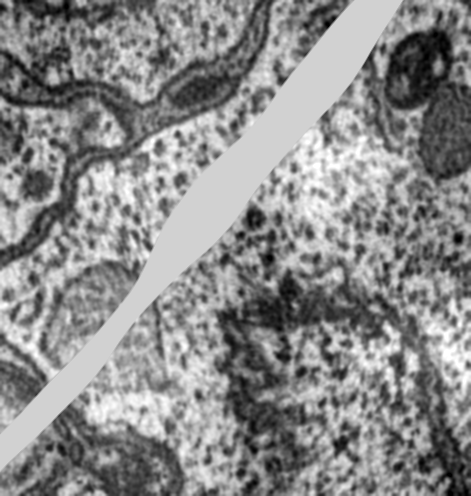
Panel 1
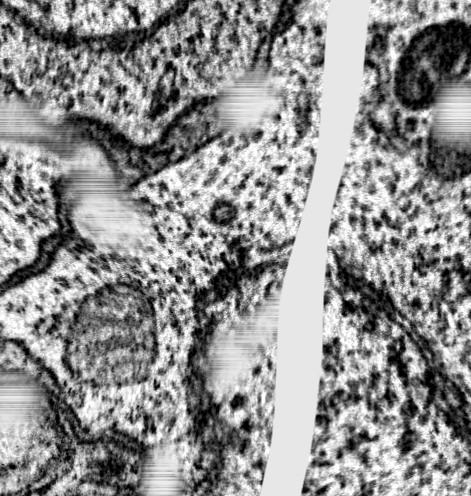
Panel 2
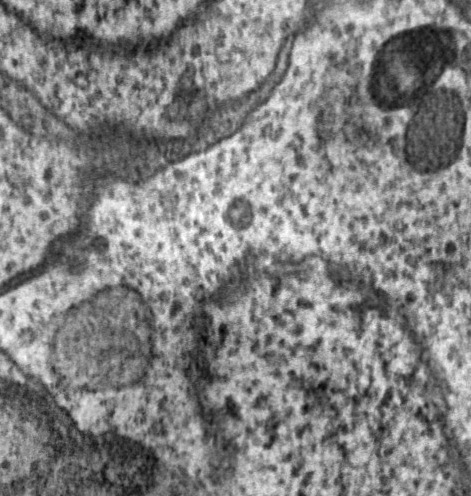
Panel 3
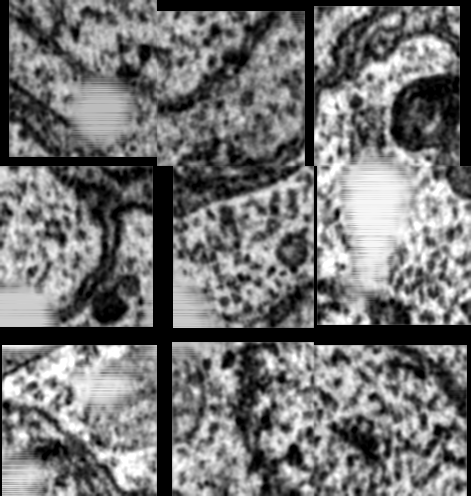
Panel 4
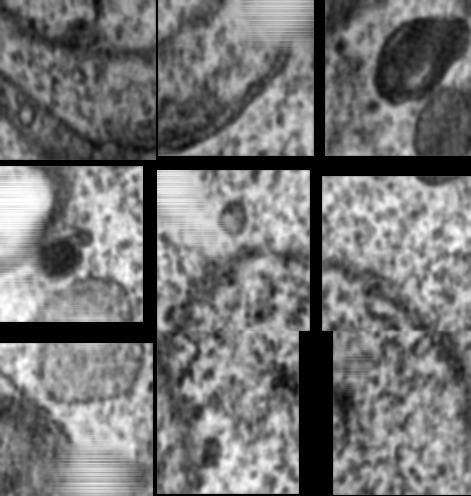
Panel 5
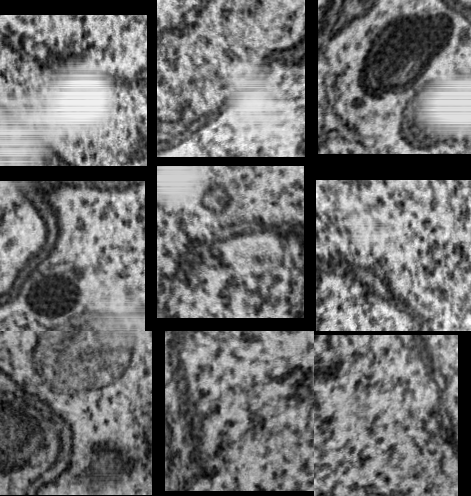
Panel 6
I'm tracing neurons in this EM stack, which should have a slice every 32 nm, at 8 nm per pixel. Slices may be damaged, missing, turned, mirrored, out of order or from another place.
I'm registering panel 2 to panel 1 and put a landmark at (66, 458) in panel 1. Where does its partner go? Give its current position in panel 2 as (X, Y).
(62, 457)

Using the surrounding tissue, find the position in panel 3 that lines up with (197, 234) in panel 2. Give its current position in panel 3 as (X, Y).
(212, 232)

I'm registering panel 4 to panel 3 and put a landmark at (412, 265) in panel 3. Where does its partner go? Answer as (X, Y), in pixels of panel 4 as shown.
(447, 307)

